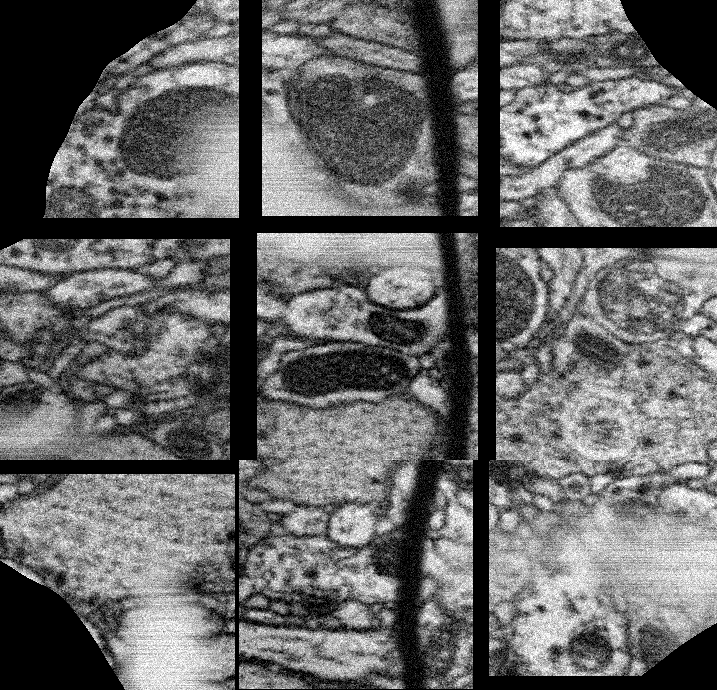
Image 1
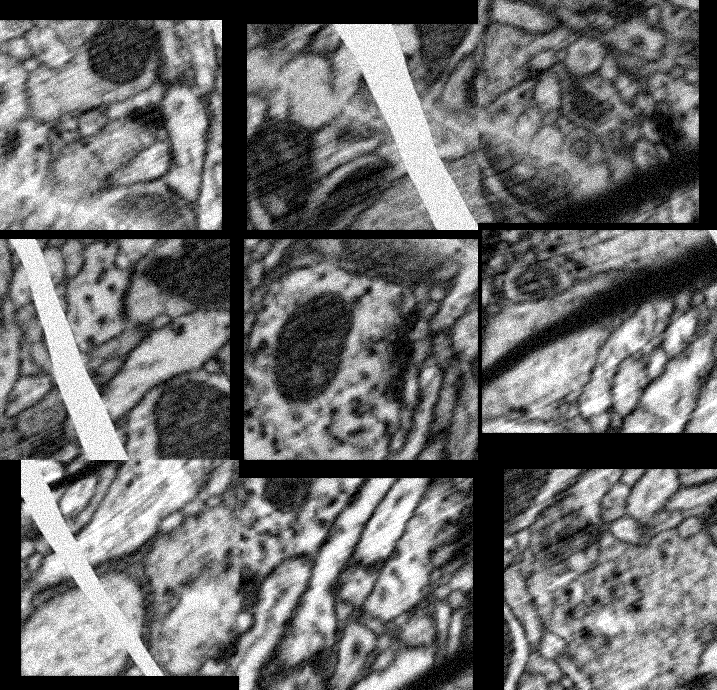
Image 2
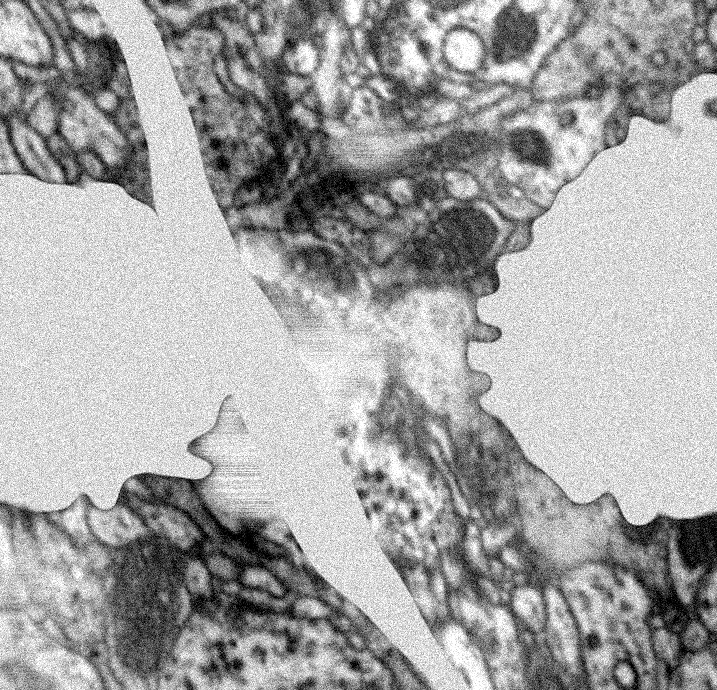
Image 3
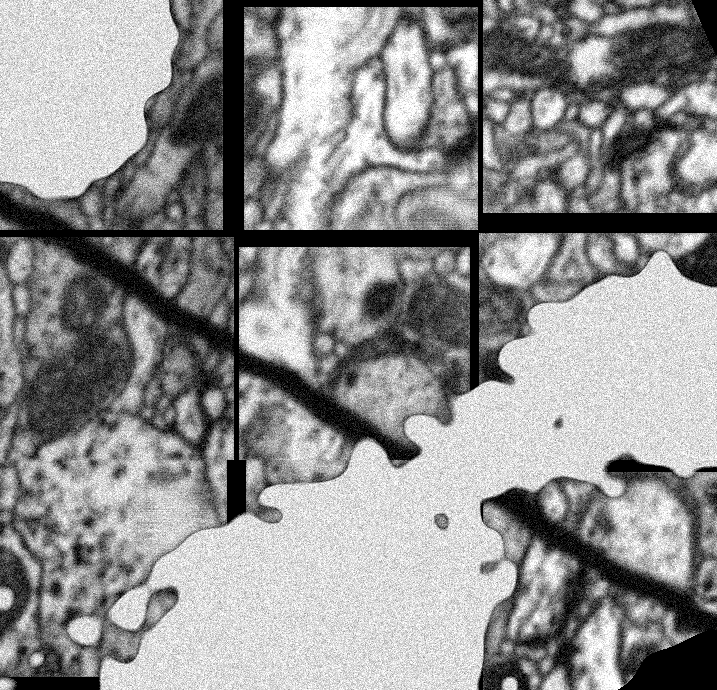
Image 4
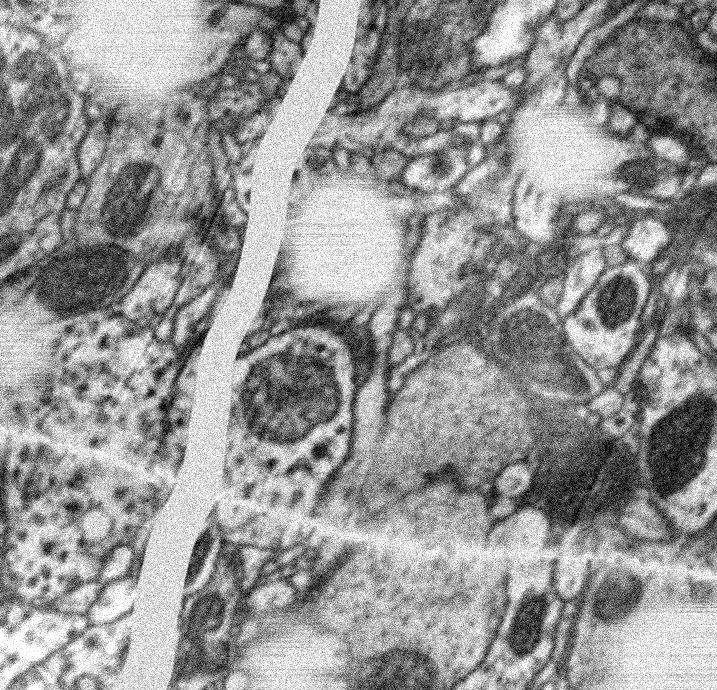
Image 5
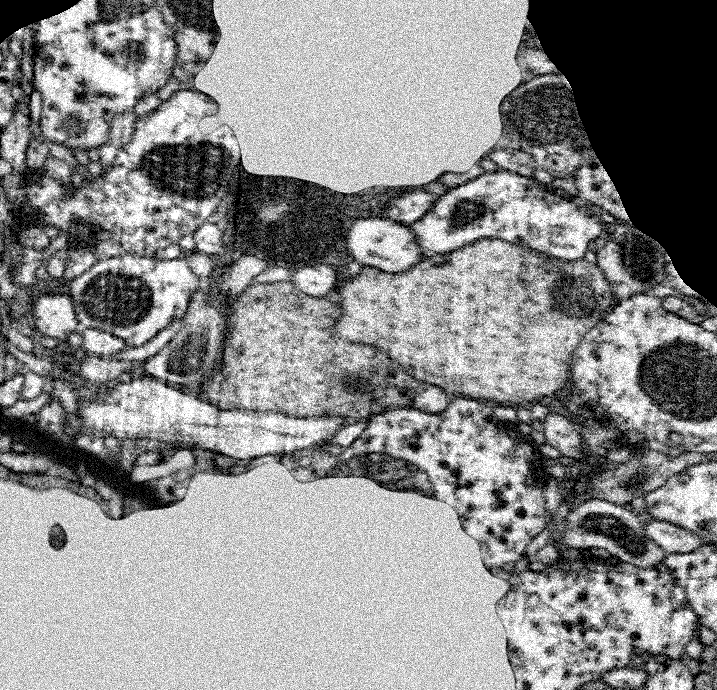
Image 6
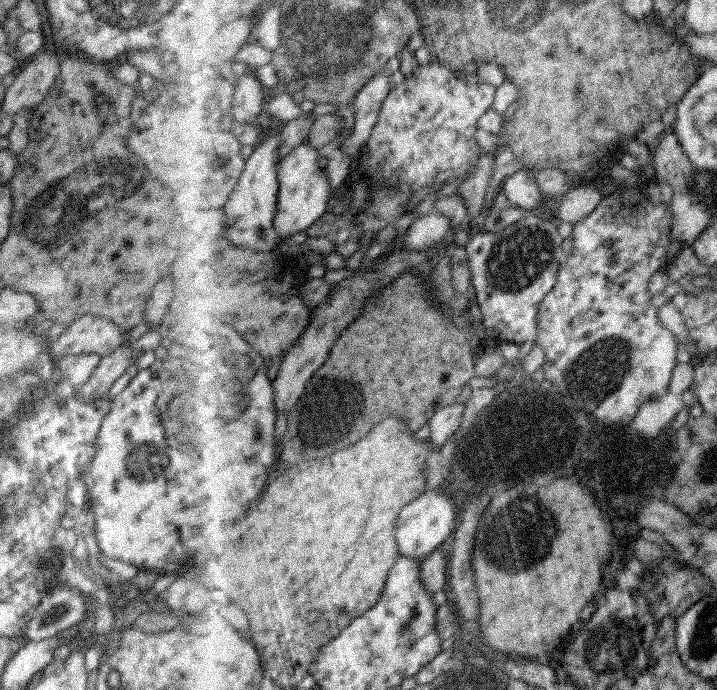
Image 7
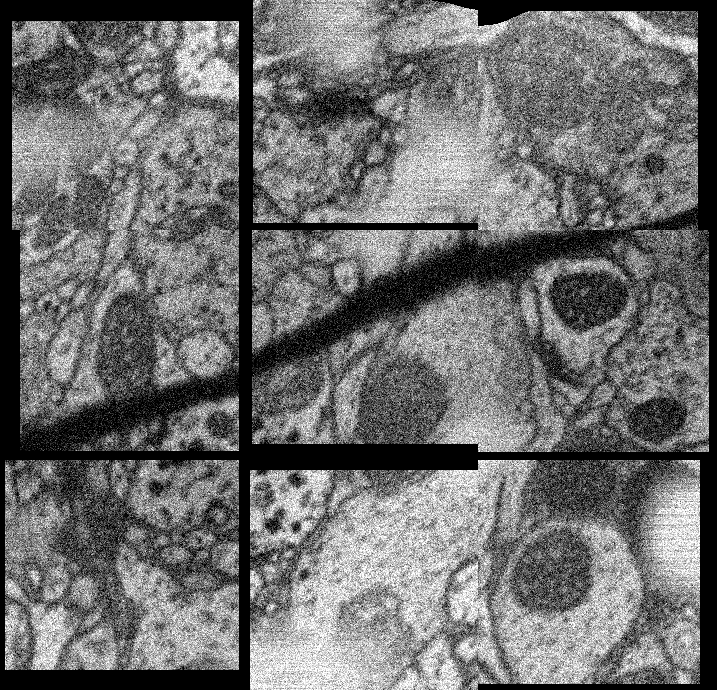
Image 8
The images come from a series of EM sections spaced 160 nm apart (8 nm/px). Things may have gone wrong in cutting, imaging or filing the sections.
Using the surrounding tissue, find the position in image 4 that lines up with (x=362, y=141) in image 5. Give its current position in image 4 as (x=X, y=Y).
(x=203, y=188)

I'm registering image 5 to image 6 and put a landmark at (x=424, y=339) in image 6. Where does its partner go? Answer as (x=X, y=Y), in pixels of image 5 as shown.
(x=413, y=527)

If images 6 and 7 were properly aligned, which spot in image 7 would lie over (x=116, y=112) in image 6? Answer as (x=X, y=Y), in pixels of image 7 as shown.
(x=676, y=345)

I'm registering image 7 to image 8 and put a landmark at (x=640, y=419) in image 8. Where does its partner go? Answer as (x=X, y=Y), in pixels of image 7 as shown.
(x=587, y=366)

